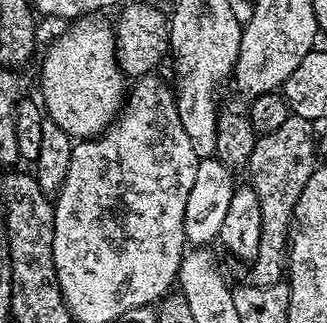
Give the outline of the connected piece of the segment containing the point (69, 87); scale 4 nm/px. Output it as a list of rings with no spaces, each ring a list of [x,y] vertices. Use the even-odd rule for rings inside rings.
[[[85,16],[71,23],[69,30],[64,30],[48,46],[44,54],[44,63],[40,66],[40,98],[43,113],[47,121],[58,124],[73,140],[94,138],[101,134],[110,123],[116,121],[126,97],[126,77],[116,62],[115,36],[113,27],[103,22],[100,16]]]

